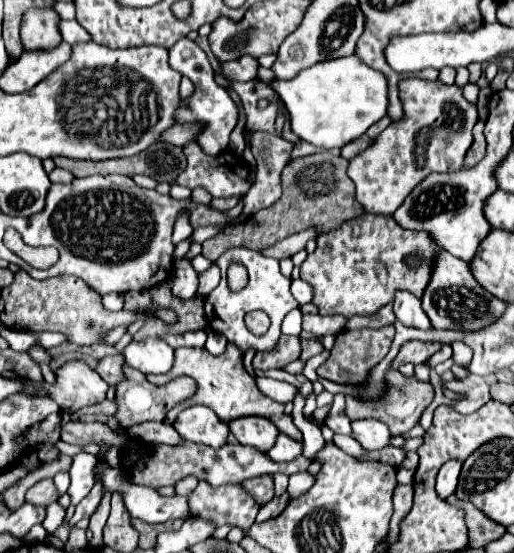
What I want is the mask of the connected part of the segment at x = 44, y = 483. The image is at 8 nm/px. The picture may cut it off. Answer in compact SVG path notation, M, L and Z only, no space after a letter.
M44 478L40 482L36 482L28 492L26 492L26 502L30 504L38 504L38 506L50 506L52 502L56 502L60 498L54 482L50 478Z

